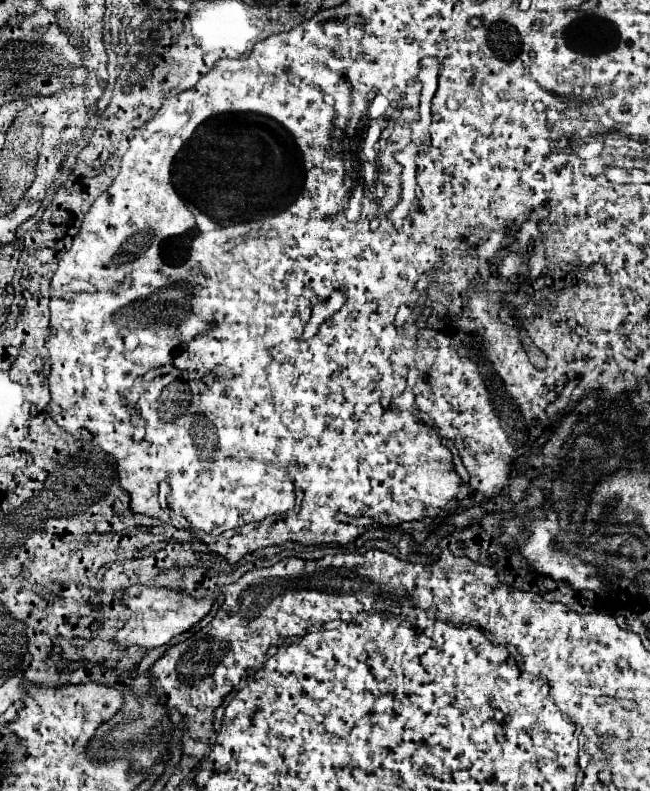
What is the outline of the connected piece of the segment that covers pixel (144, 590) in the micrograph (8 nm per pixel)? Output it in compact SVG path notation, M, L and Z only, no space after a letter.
M132 585L124 589L122 595L116 595L116 597L122 603L126 603L134 613L130 623L126 623L124 629L118 631L114 637L114 645L118 645L120 649L128 649L134 645L144 649L154 649L154 647L166 645L172 637L196 625L210 611L214 601L214 597L206 597L200 601L182 593L172 593L168 589L154 589L152 585Z

